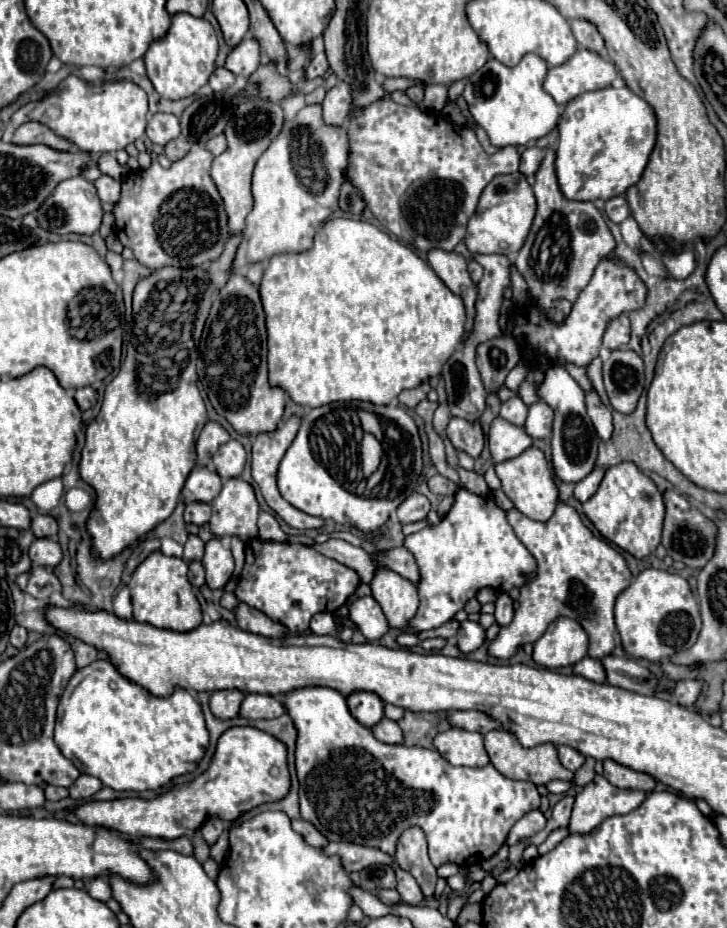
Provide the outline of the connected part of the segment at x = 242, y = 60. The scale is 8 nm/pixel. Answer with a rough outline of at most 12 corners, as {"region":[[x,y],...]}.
{"region":[[248,34],[226,68],[248,78],[260,64],[260,44]]}

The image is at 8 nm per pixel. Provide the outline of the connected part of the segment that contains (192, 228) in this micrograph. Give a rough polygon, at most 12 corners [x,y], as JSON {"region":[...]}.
{"region":[[212,154],[130,172],[114,204],[134,258],[202,266],[228,240]]}

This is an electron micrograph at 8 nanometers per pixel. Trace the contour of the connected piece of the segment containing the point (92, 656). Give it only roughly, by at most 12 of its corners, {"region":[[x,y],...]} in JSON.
{"region":[[74,640],[76,666],[84,668],[98,658],[98,648]]}

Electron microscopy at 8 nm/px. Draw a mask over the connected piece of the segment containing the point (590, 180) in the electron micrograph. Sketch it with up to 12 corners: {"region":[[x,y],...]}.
{"region":[[630,88],[574,98],[558,124],[568,200],[634,186],[656,114]]}

